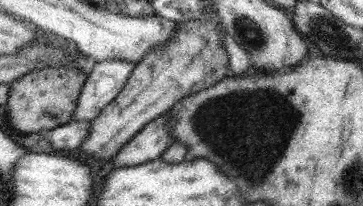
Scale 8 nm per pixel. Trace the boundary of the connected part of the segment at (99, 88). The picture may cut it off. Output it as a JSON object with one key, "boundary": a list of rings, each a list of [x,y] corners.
{"boundary":[[[118,60],[95,62],[77,99],[72,121],[91,122],[124,90],[135,64]]]}

